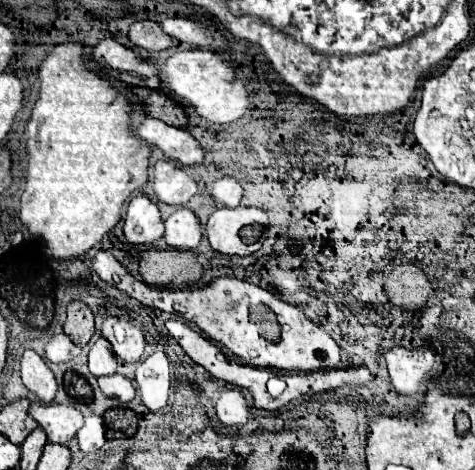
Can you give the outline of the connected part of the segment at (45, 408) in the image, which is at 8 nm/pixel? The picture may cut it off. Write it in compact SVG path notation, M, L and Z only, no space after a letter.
M31 403L29 415L45 429L47 441L67 445L83 427L83 413L73 405L61 403Z

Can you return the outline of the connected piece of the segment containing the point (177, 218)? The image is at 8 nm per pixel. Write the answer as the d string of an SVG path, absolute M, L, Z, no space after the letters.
M179 207L167 221L165 221L165 241L177 249L195 249L201 241L201 223L199 217L187 209Z

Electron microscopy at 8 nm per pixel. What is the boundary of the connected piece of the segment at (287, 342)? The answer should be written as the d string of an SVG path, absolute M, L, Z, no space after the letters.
M99 251L93 257L93 271L107 283L113 283L113 273L117 273L121 277L121 283L117 283L121 291L147 307L157 307L165 313L177 313L189 323L193 321L211 341L227 347L249 365L299 373L331 369L339 363L339 345L327 331L307 319L299 307L285 303L271 291L243 279L215 277L205 287L197 289L155 289L143 281L137 281L109 251Z

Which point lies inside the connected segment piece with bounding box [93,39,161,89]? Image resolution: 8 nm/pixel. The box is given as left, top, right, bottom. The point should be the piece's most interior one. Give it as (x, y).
(118, 61)

